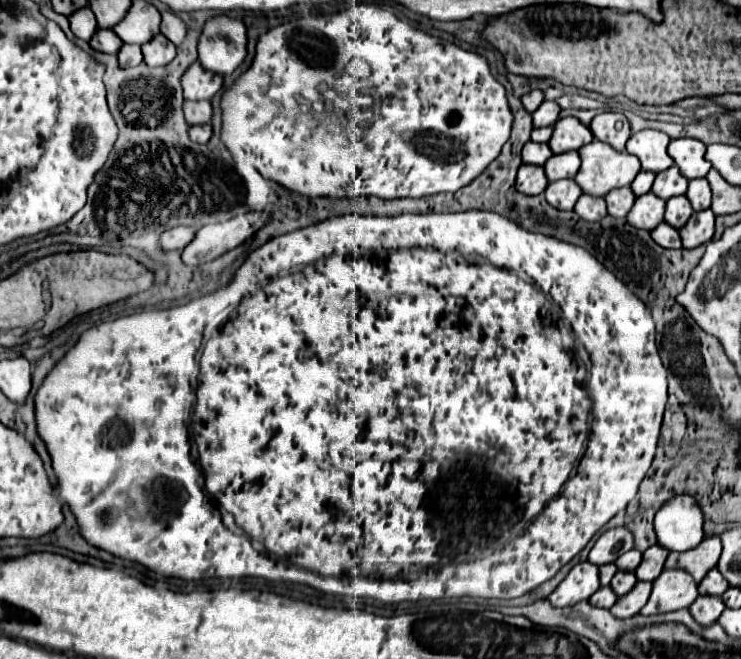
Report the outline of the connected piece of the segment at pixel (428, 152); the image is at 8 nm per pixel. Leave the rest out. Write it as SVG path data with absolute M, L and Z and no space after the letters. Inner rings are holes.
M357 4L349 10L327 14L327 16L307 16L293 22L279 24L259 36L255 58L251 68L247 68L221 96L221 134L219 140L231 152L235 164L249 162L253 168L267 180L281 184L283 188L297 192L309 198L359 198L359 196L377 196L377 198L423 198L441 192L457 192L471 184L487 166L501 154L503 144L507 142L513 126L513 114L507 102L507 92L501 82L491 74L489 62L477 52L467 52L455 44L441 42L435 36L414 27L409 21L401 20L393 12L378 8L375 4ZM353 58L365 58L371 64L369 80L353 80L343 76L343 68Z

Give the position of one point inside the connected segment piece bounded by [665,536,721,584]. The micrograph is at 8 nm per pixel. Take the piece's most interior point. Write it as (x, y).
(698, 561)

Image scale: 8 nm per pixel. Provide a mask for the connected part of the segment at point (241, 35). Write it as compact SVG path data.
M213 16L203 24L199 36L199 62L203 68L225 76L243 62L247 54L245 46L247 34L241 20L229 16Z

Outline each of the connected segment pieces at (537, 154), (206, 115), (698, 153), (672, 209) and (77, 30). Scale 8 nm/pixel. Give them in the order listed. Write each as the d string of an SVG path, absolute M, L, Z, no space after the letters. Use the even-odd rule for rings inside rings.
M527 142L523 146L523 164L533 164L533 166L543 166L549 158L553 156L549 144L537 144L537 142Z
M185 100L183 102L183 116L187 124L209 124L211 120L211 104L205 100Z
M695 138L671 140L669 154L679 166L681 174L689 180L707 176L707 172L711 170L711 162L705 160L705 144Z
M675 196L673 200L667 202L665 222L679 230L679 228L683 228L687 224L687 220L689 220L691 214L693 214L693 208L691 208L689 200L685 196Z
M79 8L77 12L73 12L69 16L69 24L71 24L71 32L81 38L81 40L91 40L93 32L97 30L97 20L91 12L91 8Z

